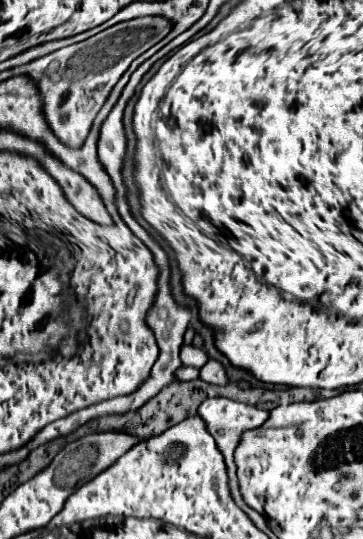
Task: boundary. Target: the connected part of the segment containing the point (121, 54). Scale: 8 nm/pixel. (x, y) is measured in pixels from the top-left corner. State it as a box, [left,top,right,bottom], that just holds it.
[38,16,170,148]

